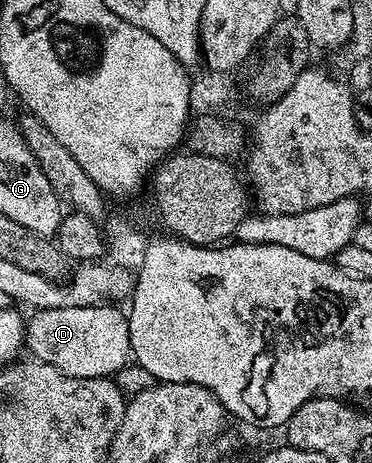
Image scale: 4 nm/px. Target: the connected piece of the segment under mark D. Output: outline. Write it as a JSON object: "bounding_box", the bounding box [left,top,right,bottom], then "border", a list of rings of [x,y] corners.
{"bounding_box":[25,303,131,378],"border":[[[110,303],[79,308],[41,309],[26,321],[25,348],[36,361],[51,364],[69,378],[112,377],[123,370],[131,356],[130,326],[126,311]]]}

